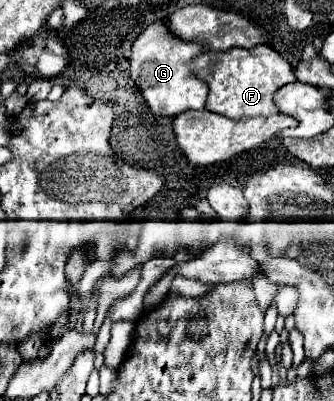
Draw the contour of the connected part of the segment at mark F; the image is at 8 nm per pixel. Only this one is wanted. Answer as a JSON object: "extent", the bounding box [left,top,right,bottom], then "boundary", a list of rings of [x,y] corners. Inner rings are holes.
{"extent":[190,45,296,121],"boundary":[[[258,45],[252,49],[232,47],[228,51],[206,51],[190,63],[190,71],[194,71],[194,75],[210,87],[206,109],[234,121],[242,117],[268,117],[278,113],[278,107],[272,101],[274,91],[290,81],[296,81],[290,63],[268,45]]]}

